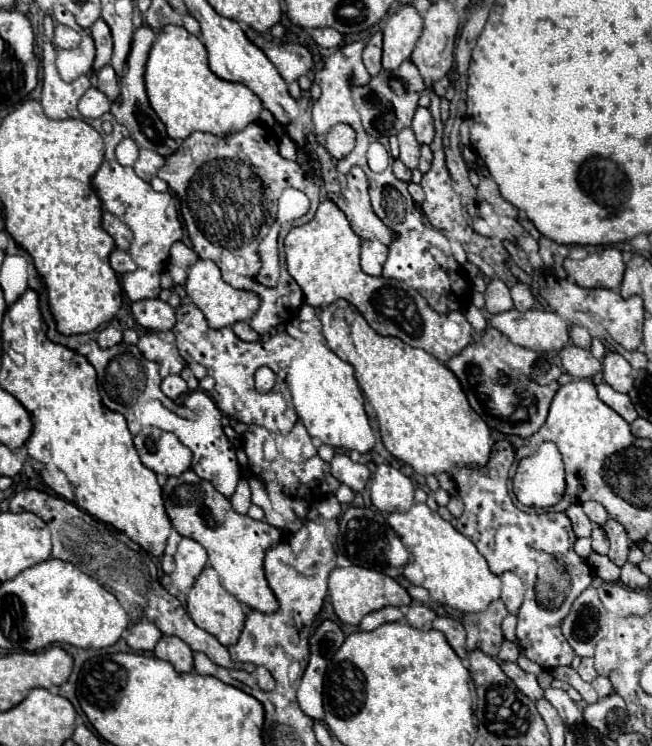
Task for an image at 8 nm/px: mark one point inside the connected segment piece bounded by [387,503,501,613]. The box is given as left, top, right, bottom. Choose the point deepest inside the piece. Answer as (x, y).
(446, 563)

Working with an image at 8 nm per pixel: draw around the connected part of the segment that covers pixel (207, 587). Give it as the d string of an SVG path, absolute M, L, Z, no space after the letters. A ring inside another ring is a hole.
M205 567L203 573L195 579L195 585L191 587L191 591L187 595L187 611L193 619L193 623L197 623L197 627L201 627L203 631L209 631L225 647L237 643L237 639L241 637L245 613L243 613L239 601L229 591L225 591L225 587L221 585L221 579L213 567Z

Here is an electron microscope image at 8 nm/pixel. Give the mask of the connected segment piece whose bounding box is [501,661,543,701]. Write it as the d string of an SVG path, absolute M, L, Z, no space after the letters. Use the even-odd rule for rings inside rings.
M501 663L501 669L505 671L505 675L509 675L509 679L513 679L513 683L517 683L517 689L527 695L529 699L537 701L539 697L543 697L543 689L537 683L535 675L525 673L517 663Z

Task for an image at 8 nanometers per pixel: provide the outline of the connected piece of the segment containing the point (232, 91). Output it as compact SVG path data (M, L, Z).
M165 25L157 33L145 65L145 89L153 111L157 111L167 127L167 135L173 139L187 139L193 131L225 137L257 121L263 109L259 97L249 87L213 75L201 39L179 25Z

